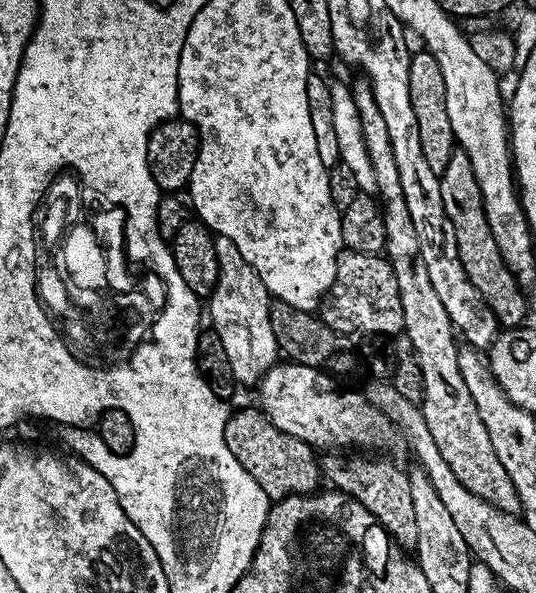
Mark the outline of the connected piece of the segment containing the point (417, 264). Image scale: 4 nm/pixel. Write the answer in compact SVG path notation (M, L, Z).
M359 80L353 83L352 93L364 132L364 144L372 160L377 193L382 194L380 202L384 207L382 223L386 229L385 253L400 288L400 304L404 308L402 328L408 340L412 340L412 348L416 348L416 360L420 360L424 376L424 392L420 403L424 424L428 424L428 432L432 432L438 454L456 482L469 494L492 504L497 510L517 515L520 510L518 493L508 472L504 472L504 464L500 464L500 456L496 456L488 440L488 428L484 428L484 420L480 420L480 412L476 412L476 400L472 400L472 392L468 392L468 384L464 384L458 363L459 339L448 312L444 312L444 304L440 304L440 296L436 296L436 288L432 288L428 268L424 268L420 240L416 240L412 216L408 216L408 204L404 204L404 188L400 188L400 172L396 172L396 160L392 156L392 142L388 140L384 116L380 116L380 108L376 106L376 96L369 82Z

